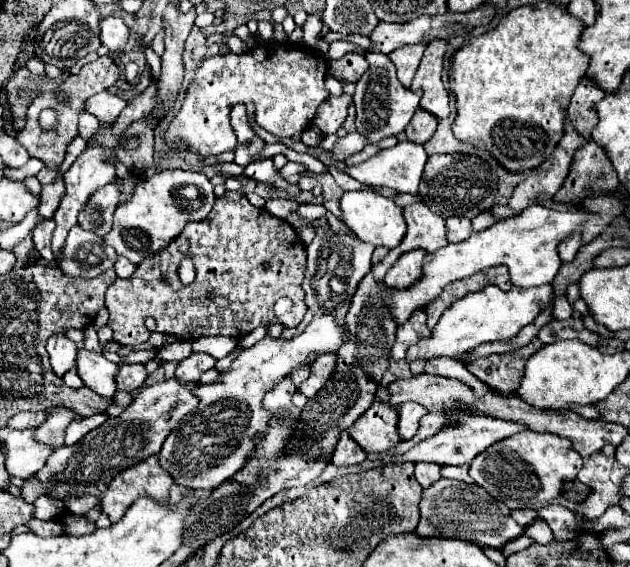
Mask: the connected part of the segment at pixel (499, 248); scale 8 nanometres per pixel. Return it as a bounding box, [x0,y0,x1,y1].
[380,207,594,325]

